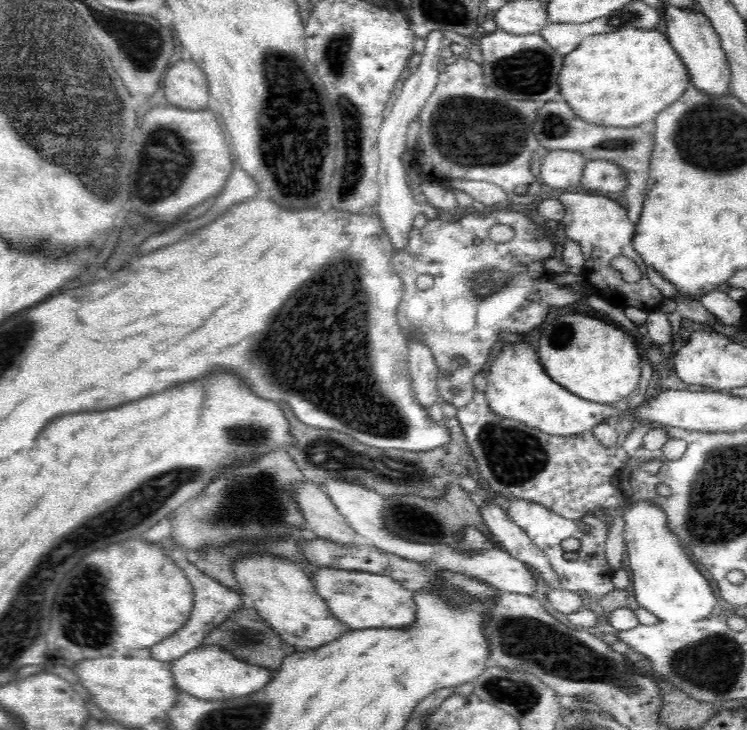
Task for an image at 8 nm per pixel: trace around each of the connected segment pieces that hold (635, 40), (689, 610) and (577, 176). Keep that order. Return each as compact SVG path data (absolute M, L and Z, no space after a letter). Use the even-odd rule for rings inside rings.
M626 27L615 34L596 34L584 38L574 48L574 52L564 55L562 70L560 70L558 78L559 98L574 109L576 116L589 123L620 128L654 121L654 116L660 114L666 106L676 102L690 84L691 80L684 61L680 59L667 35L660 28Z
M634 502L623 508L623 543L628 552L632 586L639 606L662 621L691 622L712 616L716 597L710 582L690 561L680 539L668 529L666 513L650 502Z
M573 150L547 151L541 162L539 180L554 186L568 188L579 184L587 159Z

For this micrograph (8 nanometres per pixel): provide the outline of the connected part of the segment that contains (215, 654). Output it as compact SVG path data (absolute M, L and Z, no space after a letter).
M198 646L170 663L177 688L201 700L248 696L263 689L273 678L273 672L268 667L247 663L215 646Z

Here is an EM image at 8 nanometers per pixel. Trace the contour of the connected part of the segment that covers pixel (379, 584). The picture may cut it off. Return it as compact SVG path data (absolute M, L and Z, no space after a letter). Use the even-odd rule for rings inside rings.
M328 567L308 571L316 592L331 606L331 615L354 630L373 628L402 628L415 621L416 603L411 590L404 588L397 580L383 574L372 574L358 570L338 570ZM328 594L340 594L344 598L330 598Z

